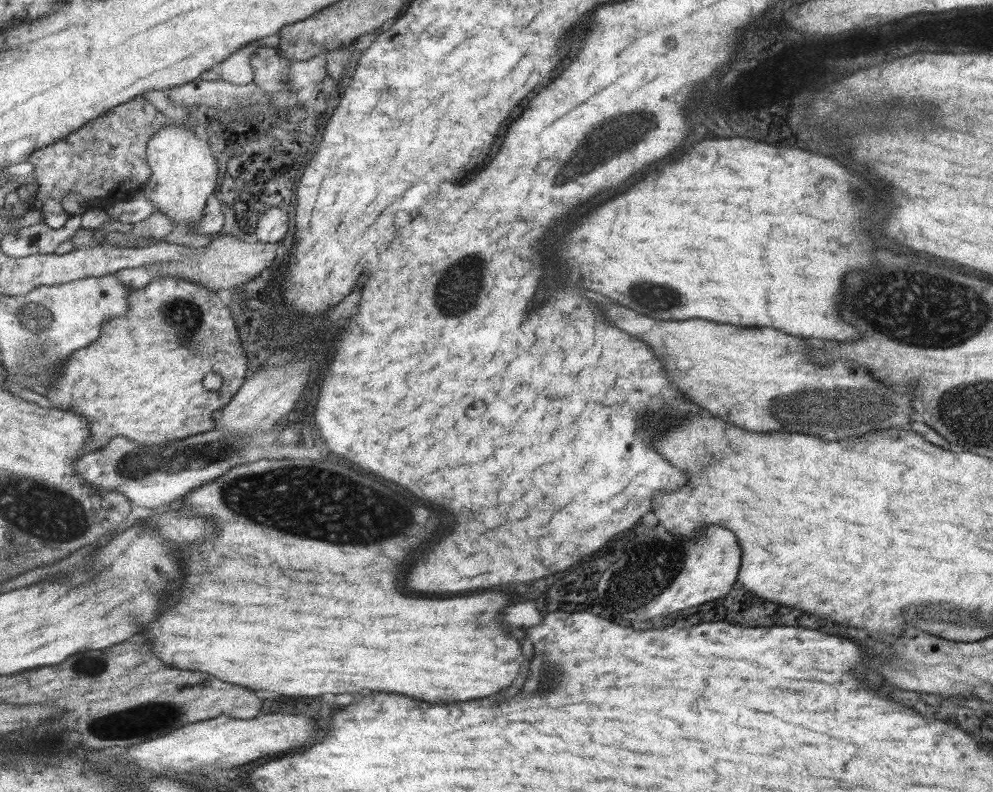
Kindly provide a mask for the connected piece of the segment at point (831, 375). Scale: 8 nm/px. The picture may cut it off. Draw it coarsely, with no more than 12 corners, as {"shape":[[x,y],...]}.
{"shape":[[604,302],[670,380],[752,432],[912,424],[910,392],[803,337]]}

